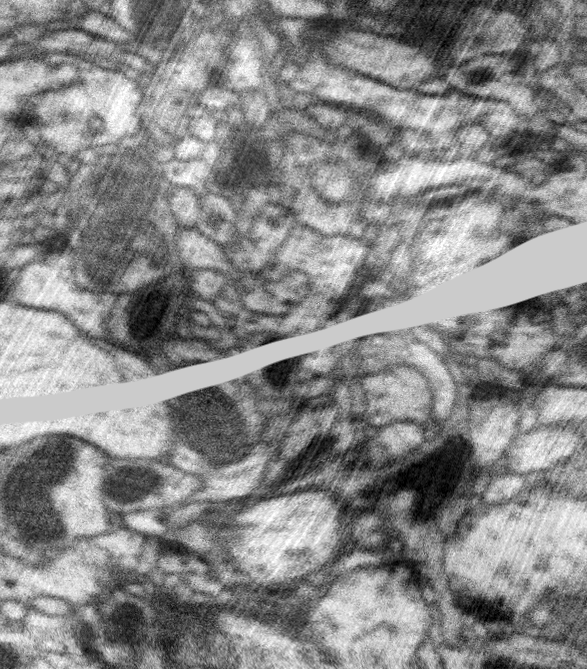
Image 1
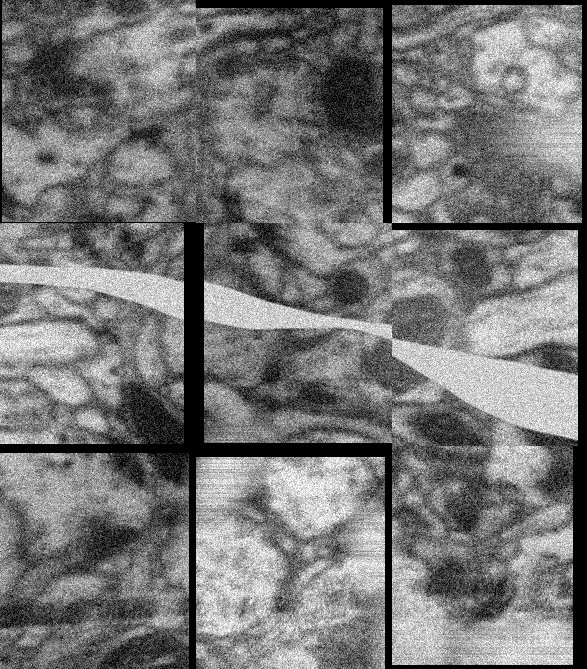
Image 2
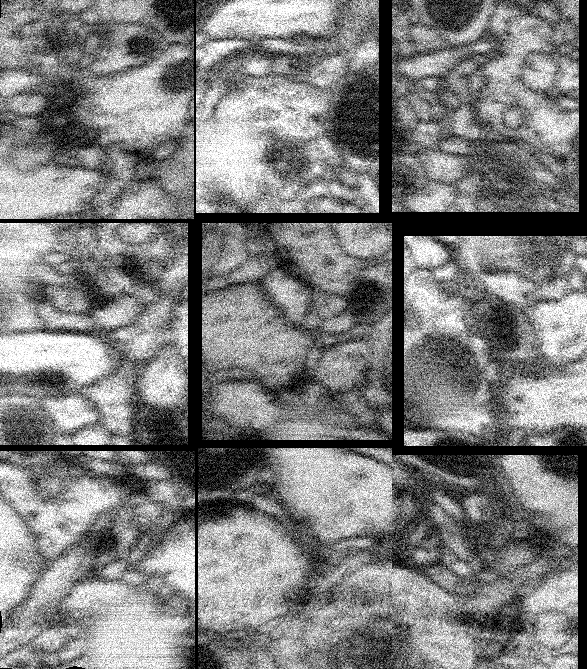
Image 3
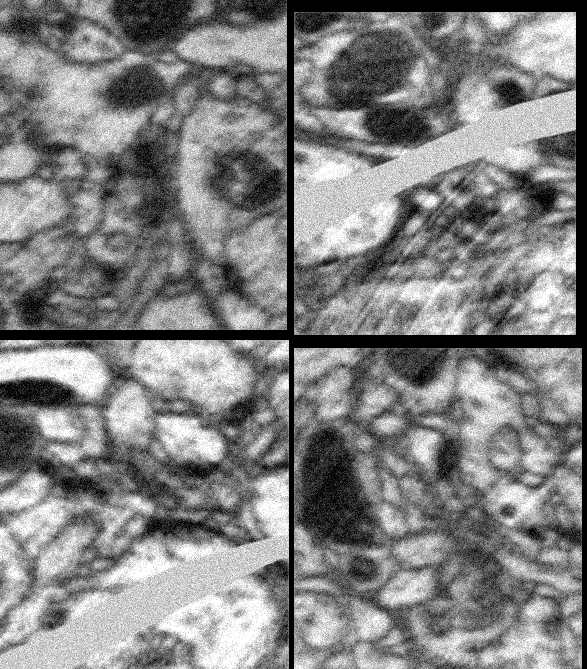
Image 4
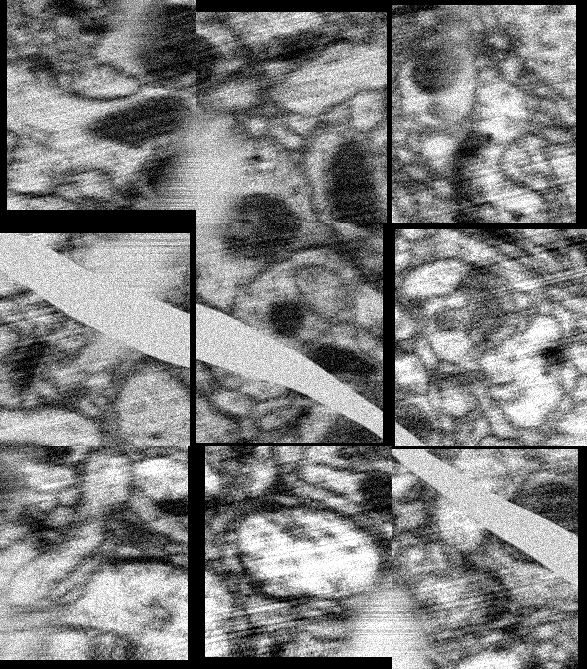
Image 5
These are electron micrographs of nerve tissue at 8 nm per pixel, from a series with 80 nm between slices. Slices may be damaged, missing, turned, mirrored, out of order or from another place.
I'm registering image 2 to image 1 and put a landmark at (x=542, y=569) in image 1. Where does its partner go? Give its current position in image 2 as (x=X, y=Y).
(x=43, y=500)

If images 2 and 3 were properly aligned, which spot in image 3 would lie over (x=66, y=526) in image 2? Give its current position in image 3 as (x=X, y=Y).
(x=69, y=537)

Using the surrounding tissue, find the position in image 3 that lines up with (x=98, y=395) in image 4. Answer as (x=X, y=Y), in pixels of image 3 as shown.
(x=125, y=379)

